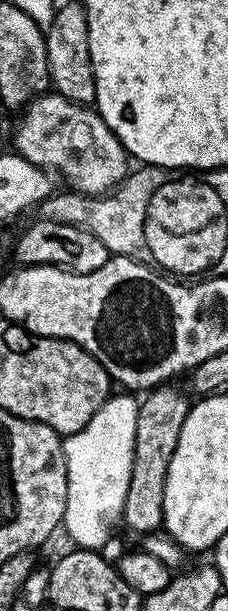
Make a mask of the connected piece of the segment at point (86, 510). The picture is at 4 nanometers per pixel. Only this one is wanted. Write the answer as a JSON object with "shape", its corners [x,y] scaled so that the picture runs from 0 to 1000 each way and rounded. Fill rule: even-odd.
{"shape":[[[487,645],[368,702],[272,720],[298,774],[298,813],[272,863],[307,874],[325,887],[311,890],[342,899],[447,899],[482,882],[482,861],[531,845],[544,813],[561,807],[610,655],[583,645],[535,645],[553,646]]]}

